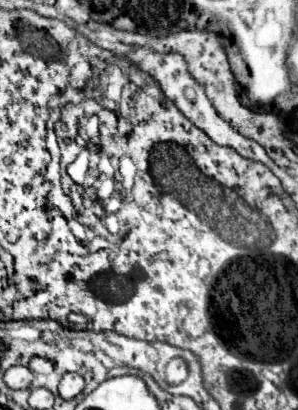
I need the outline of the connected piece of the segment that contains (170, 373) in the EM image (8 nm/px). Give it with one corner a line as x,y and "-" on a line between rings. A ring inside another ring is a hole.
182,358
170,360
170,364
166,366
166,382
180,384
186,380
186,376
188,376
188,364

